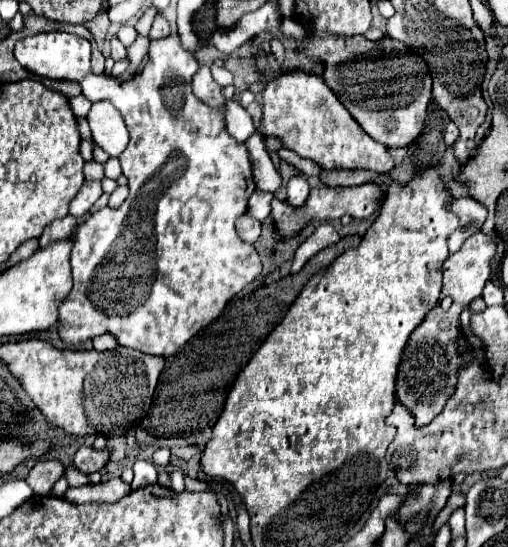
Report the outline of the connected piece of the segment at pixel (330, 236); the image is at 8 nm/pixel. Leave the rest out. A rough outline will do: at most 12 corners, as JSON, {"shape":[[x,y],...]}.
{"shape":[[322,223],[296,249],[292,273],[328,245],[340,241],[330,223]]}

